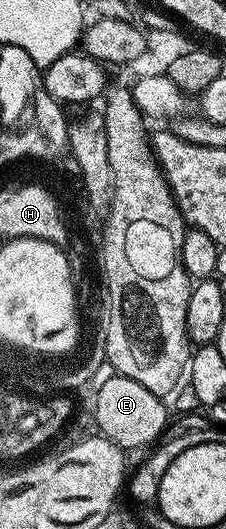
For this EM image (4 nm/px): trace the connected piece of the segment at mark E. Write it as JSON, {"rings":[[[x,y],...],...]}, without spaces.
{"rings":[[[118,373],[95,388],[93,414],[102,438],[117,444],[127,453],[131,453],[134,447],[150,448],[160,438],[158,435],[167,427],[167,407],[163,404],[166,402],[160,396],[149,393],[145,385]]]}

